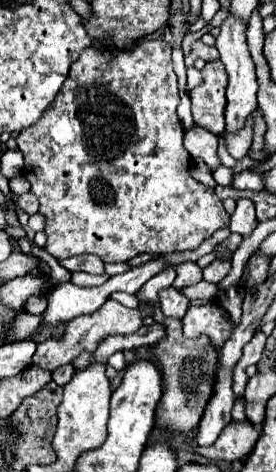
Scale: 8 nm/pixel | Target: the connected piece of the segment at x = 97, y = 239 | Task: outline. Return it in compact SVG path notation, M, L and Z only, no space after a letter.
M143 39L139 45L135 45L131 51L97 51L95 47L85 49L79 59L71 65L69 77L65 79L63 87L55 95L53 103L43 111L41 119L35 121L31 127L23 129L17 135L17 147L25 155L25 169L23 175L31 183L31 193L39 199L41 207L39 213L47 219L47 253L61 259L61 257L75 257L81 253L93 253L99 255L105 263L113 261L129 261L141 253L153 253L153 255L165 255L173 251L187 251L197 249L203 241L207 241L215 231L225 229L229 223L229 215L223 209L221 199L215 195L213 189L201 185L195 181L189 173L189 161L191 155L183 147L183 125L177 117L177 105L179 105L179 87L177 87L177 75L173 71L171 63L171 45L163 39Z

